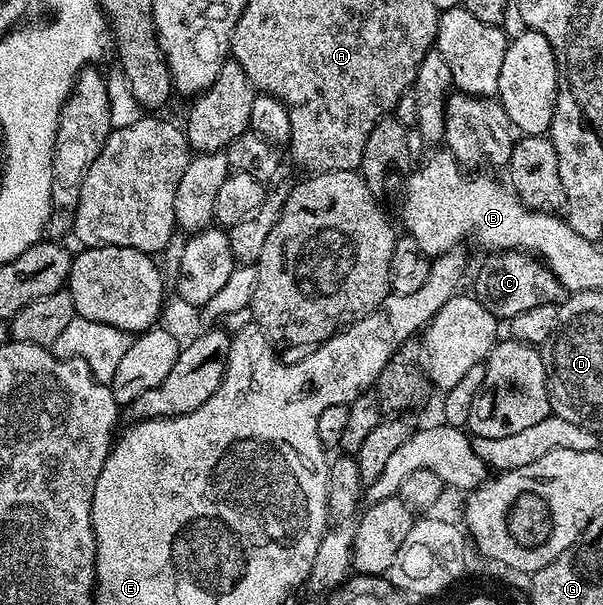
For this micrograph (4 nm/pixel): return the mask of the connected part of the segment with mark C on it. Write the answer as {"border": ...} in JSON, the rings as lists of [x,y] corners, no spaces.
{"border":[[[492,252],[477,271],[474,296],[494,316],[503,321],[545,304],[558,304],[565,295],[564,287],[549,268],[528,252]]]}

